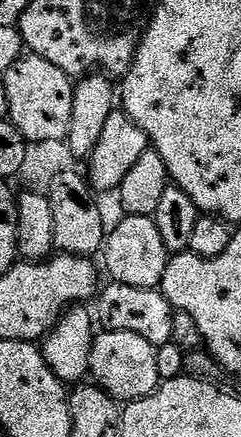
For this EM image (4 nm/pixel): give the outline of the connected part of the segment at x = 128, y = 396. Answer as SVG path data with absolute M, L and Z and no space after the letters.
M101 331L93 338L89 373L92 380L107 390L119 403L138 401L150 397L162 380L156 367L157 350L143 335L127 331Z

